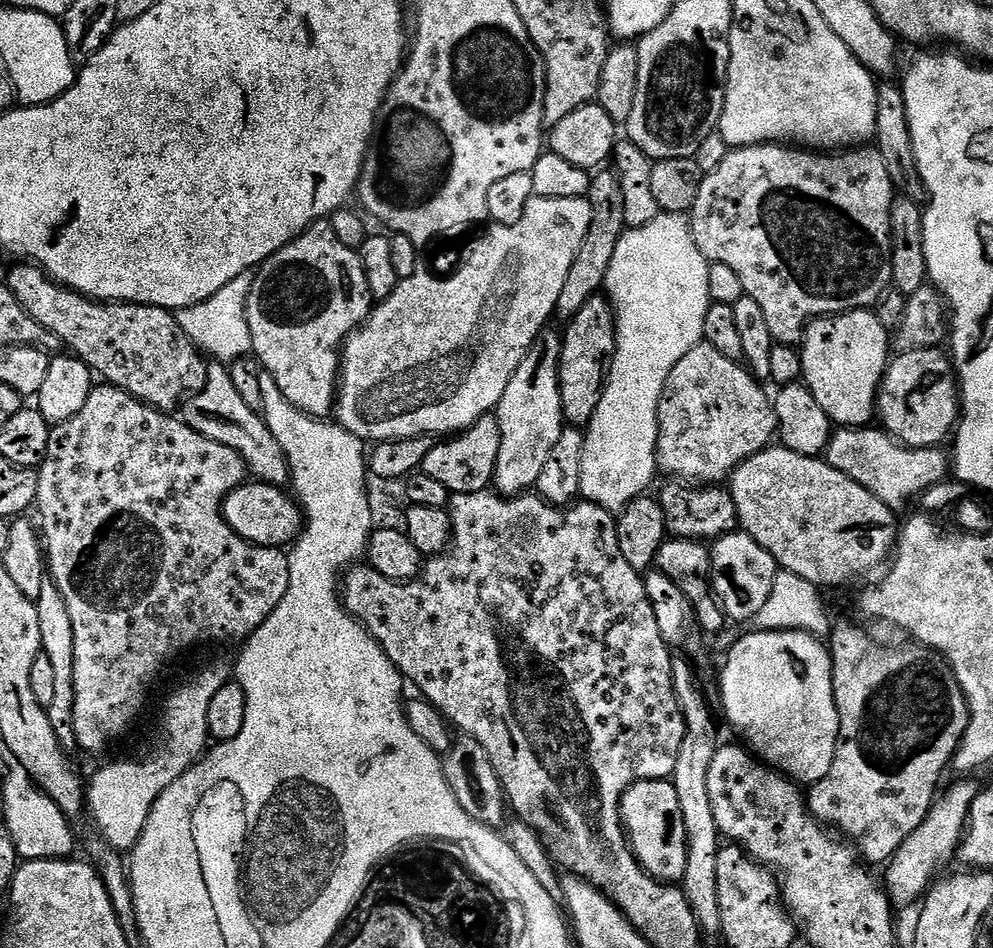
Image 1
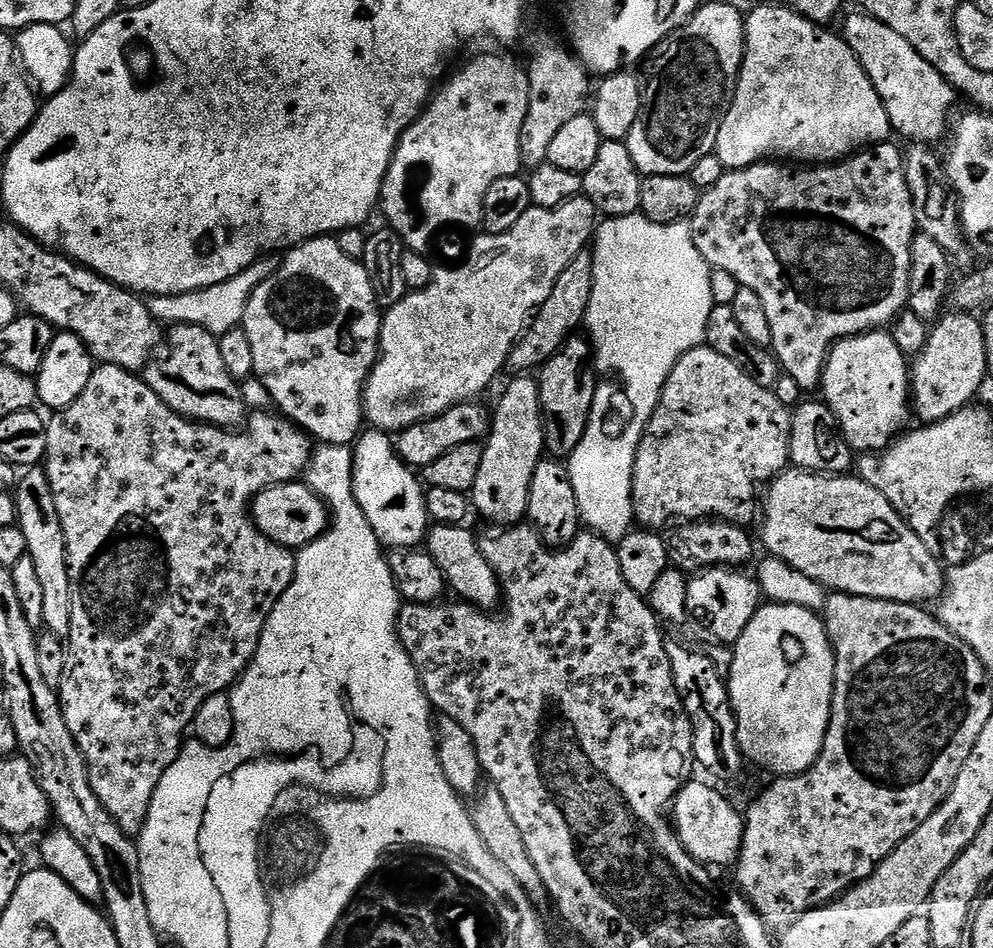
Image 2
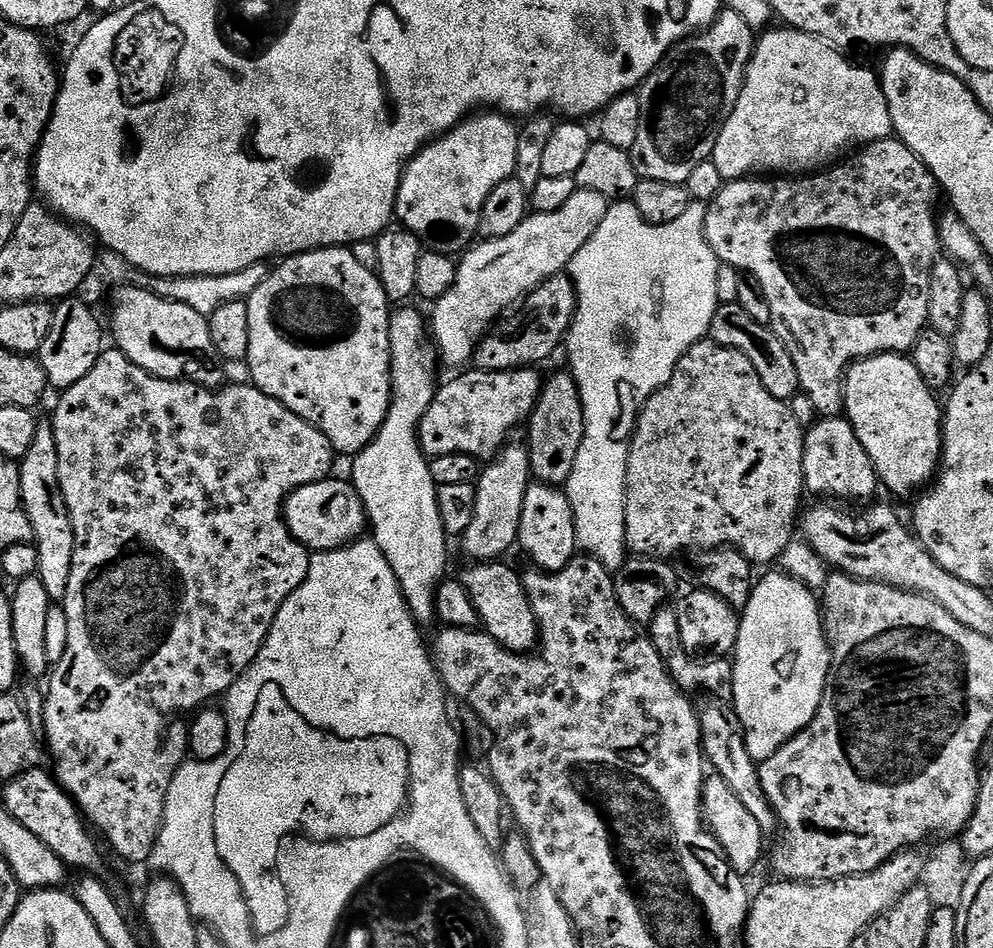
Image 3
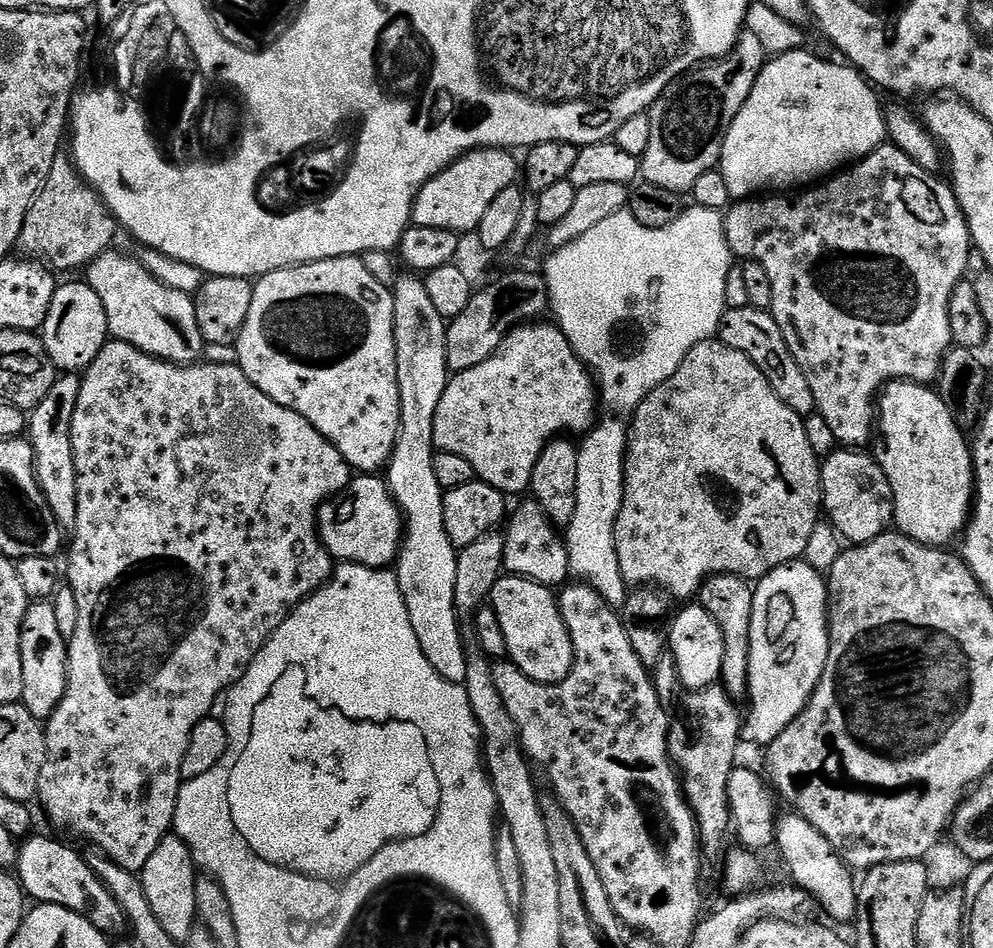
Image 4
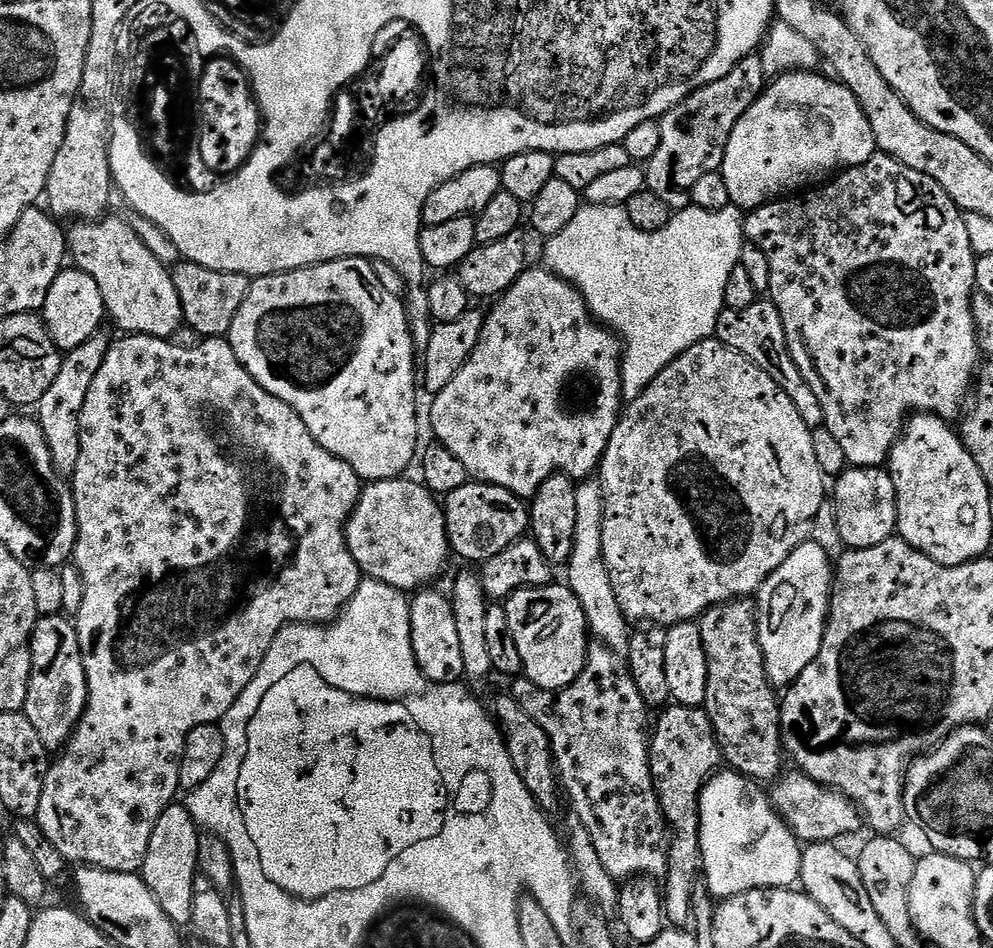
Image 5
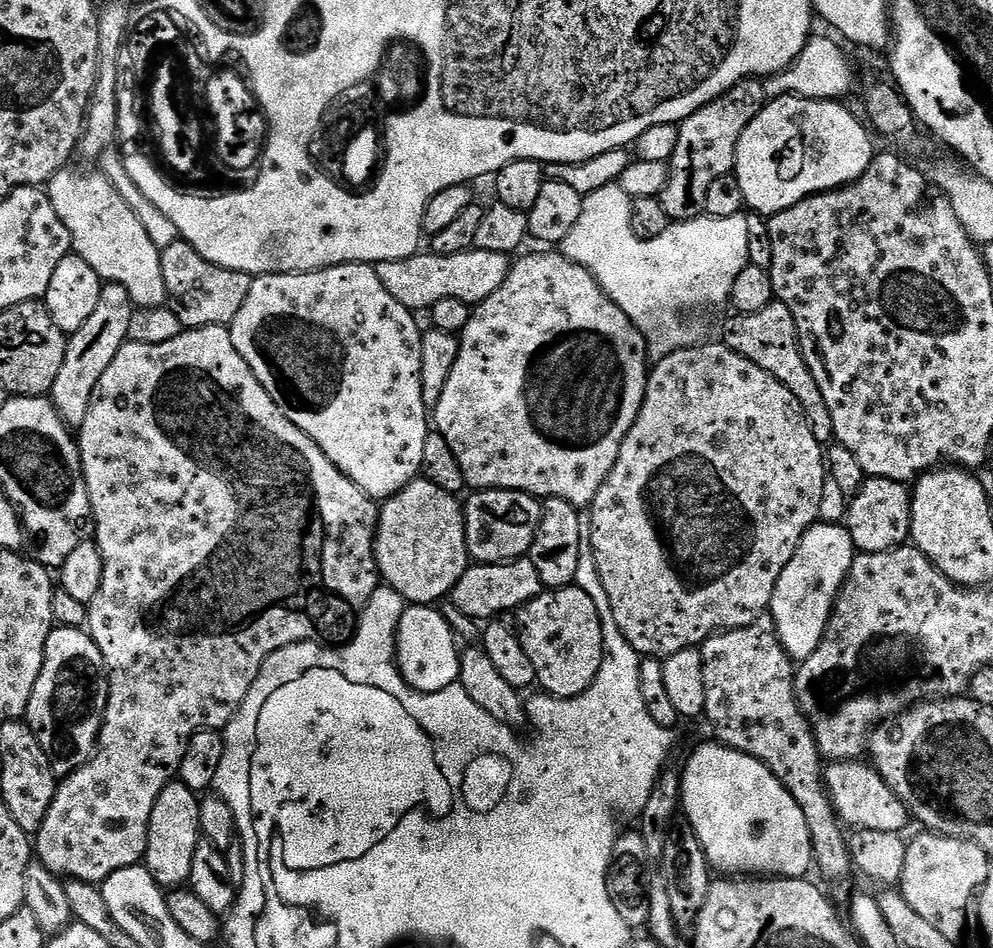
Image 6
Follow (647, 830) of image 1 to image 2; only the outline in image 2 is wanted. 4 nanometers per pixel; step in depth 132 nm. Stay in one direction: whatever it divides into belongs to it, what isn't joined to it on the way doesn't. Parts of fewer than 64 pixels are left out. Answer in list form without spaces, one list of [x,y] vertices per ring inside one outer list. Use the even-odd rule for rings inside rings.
[[[693,778],[676,795],[670,809],[676,833],[687,852],[705,866],[712,864],[735,865],[744,841],[744,816],[719,792],[699,778]]]

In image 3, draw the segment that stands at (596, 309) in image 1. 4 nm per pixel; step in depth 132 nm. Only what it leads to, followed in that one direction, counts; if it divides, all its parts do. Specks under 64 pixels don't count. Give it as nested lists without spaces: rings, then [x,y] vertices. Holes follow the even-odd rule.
[[[563,371],[543,381],[536,408],[526,424],[526,447],[532,467],[532,480],[553,486],[567,485],[570,474],[574,474],[574,462],[578,462],[578,446],[582,446],[584,437],[582,398],[571,371]]]

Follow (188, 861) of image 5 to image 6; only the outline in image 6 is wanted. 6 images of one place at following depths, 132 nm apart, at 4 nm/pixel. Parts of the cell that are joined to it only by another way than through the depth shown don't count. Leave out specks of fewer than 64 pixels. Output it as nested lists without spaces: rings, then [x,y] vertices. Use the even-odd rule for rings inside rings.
[[[177,778],[164,787],[162,794],[158,794],[158,802],[154,802],[154,810],[150,810],[148,841],[142,863],[165,890],[175,890],[188,884],[190,862],[194,862],[194,850],[202,839],[200,801],[201,797]]]

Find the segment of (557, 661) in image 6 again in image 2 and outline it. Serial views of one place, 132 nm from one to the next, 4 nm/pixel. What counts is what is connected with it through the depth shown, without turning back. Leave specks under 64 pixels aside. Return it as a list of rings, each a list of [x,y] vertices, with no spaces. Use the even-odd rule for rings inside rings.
[[[436,524],[429,527],[426,537],[426,550],[434,562],[438,562],[438,570],[446,578],[449,589],[457,592],[459,599],[465,604],[473,604],[475,608],[496,610],[501,607],[502,593],[500,580],[496,571],[486,562],[478,543],[478,536],[471,532],[471,527],[463,524]]]

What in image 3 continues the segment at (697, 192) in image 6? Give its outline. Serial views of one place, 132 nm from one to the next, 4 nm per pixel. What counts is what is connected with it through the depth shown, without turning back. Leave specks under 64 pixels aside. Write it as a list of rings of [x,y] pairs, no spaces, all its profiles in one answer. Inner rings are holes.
[[[721,11],[710,27],[685,40],[645,78],[638,89],[642,122],[638,122],[638,142],[634,142],[630,153],[640,180],[687,185],[692,171],[702,166],[702,162],[711,160],[718,134],[722,134],[722,126],[726,126],[738,102],[738,94],[742,94],[744,89],[744,75],[748,72],[757,39],[757,33],[746,26],[739,14]]]

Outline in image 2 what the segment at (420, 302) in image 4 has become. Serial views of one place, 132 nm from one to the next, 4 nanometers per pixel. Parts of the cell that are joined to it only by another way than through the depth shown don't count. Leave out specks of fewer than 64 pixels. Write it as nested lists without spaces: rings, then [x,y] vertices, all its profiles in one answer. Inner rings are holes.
[[[379,430],[361,431],[352,448],[354,458],[354,498],[366,514],[366,522],[374,530],[385,549],[420,548],[430,527],[426,488],[421,477],[396,451],[393,437]]]

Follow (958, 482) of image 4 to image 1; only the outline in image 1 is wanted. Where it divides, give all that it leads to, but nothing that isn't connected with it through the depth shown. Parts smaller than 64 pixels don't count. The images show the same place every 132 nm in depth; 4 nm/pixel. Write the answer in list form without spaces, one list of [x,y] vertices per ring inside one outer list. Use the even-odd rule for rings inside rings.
[[[859,308],[856,312],[841,312],[823,318],[817,318],[804,329],[802,347],[799,349],[802,362],[803,383],[812,391],[818,406],[826,410],[833,425],[842,428],[863,428],[873,423],[876,411],[876,396],[880,392],[880,383],[889,366],[890,332],[882,326],[875,311]]]

